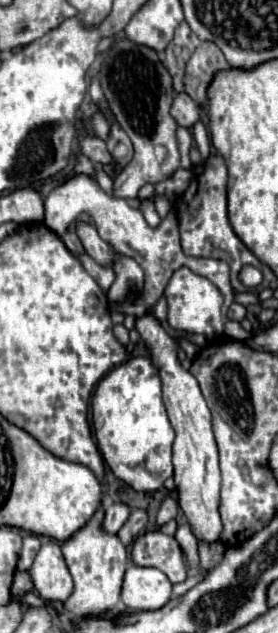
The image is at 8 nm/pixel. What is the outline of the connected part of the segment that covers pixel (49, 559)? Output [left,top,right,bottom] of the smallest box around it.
[28,543,72,601]

